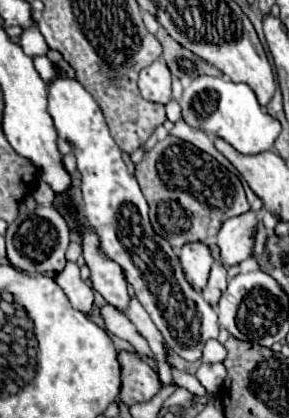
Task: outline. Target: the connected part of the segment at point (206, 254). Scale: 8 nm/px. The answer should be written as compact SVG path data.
M203 242L185 244L181 248L179 260L181 260L183 274L185 274L187 282L191 284L191 288L201 292L205 288L205 284L207 284L209 270L211 270L211 264L213 264L209 248Z

